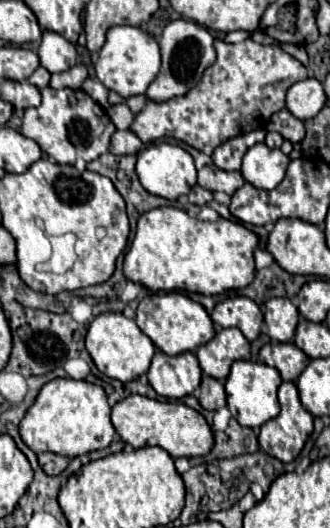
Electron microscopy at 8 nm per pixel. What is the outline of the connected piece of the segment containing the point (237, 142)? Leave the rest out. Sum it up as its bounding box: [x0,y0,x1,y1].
[212,131,266,171]

